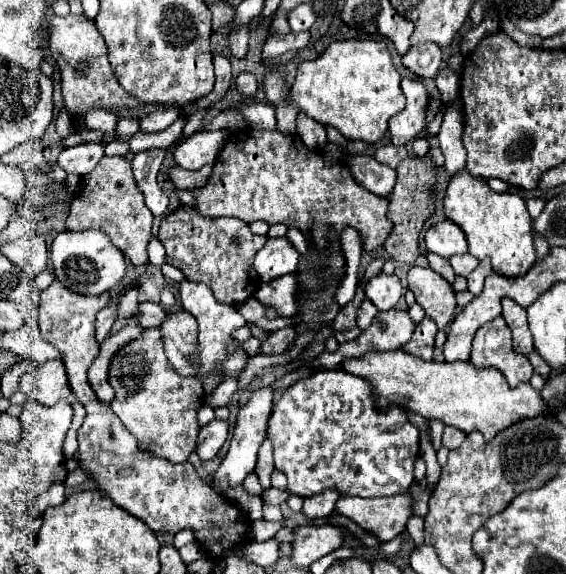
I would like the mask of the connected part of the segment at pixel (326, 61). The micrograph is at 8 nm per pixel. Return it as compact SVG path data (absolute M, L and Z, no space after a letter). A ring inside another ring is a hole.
M333 41L317 59L299 63L289 99L275 107L279 131L291 135L295 131L295 117L303 111L311 119L339 129L339 133L349 141L359 139L365 143L377 143L387 131L389 117L405 107L399 83L401 75L393 67L389 49L383 41Z

